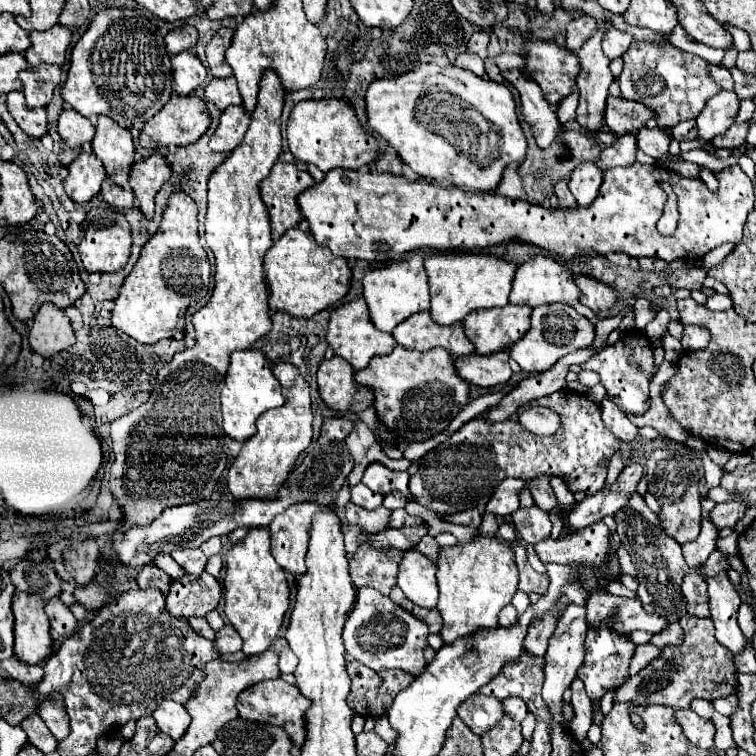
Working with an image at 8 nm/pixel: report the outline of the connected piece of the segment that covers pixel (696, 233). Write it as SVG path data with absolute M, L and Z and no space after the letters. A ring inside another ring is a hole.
M635 162L629 168L613 168L607 170L603 176L603 184L599 190L597 200L591 206L575 206L575 208L545 208L521 200L509 200L499 194L485 194L485 192L465 192L461 188L449 186L441 188L423 180L407 180L405 176L395 174L381 174L373 170L329 170L325 180L319 184L313 184L309 190L305 190L299 196L299 208L309 222L309 228L315 236L315 240L321 246L327 246L335 256L341 258L359 258L369 262L387 262L389 258L395 258L405 252L413 252L419 248L429 248L437 252L449 252L449 250L475 250L475 248L489 248L505 242L525 242L531 246L537 246L545 252L557 254L563 260L571 262L577 256L583 254L601 254L607 252L625 252L627 256L641 258L641 256L657 256L661 260L677 260L677 258L703 258L711 248L725 244L725 242L741 242L743 238L743 226L747 220L747 214L753 210L755 204L755 190L749 180L749 176L739 168L731 166L719 176L719 192L711 194L703 180L683 178L681 174L673 170L659 168L655 164L639 164ZM661 182L669 182L671 188L677 194L679 200L679 224L673 236L661 236L657 232L657 220L663 214L665 206L665 192L661 188Z

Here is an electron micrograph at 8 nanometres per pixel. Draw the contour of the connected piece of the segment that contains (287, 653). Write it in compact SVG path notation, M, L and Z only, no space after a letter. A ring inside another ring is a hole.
M289 646L281 648L279 650L279 670L287 672L287 674L293 674L295 666L297 666L297 656L293 654L293 650Z

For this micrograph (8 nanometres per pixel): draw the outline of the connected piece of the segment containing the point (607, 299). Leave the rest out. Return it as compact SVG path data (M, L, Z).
M575 276L575 284L581 290L581 304L589 306L597 314L607 312L617 302L617 290L607 284L601 284L587 276Z

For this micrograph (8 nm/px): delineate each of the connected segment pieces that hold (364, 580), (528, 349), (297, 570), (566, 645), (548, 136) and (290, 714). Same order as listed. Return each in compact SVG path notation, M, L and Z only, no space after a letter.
M363 544L353 560L349 562L351 578L355 586L371 586L379 590L381 594L389 596L395 578L397 578L397 566L403 558L403 552L399 550L389 550L389 552L379 552L373 550L371 546Z
M567 304L539 306L531 312L531 328L519 342L513 344L513 348L509 348L509 356L521 366L523 372L539 374L549 370L565 354L589 346L593 338L595 338L595 326L585 316L579 316L571 306Z
M301 502L297 506L289 506L289 510L279 514L271 522L269 530L273 556L285 572L295 576L305 574L305 554L309 544L311 518L319 510L321 508L315 502Z
M569 606L569 610L561 616L561 620L557 622L557 628L553 632L553 636L549 638L549 648L545 652L545 684L543 684L543 700L547 702L551 716L557 724L567 726L567 722L561 716L561 702L563 702L563 692L571 686L577 668L583 664L583 656L585 656L585 634L587 634L587 622L585 622L585 608L581 606Z
M521 70L503 72L503 78L517 88L517 92L521 96L523 118L533 128L533 136L535 136L537 146L547 148L561 132L561 122L557 120L555 108L549 106L549 102L545 102L541 88L537 88L535 82L525 78L521 74Z
M265 680L249 686L249 690L241 692L241 698L237 698L237 710L239 716L245 720L255 720L255 722L267 722L273 720L273 724L283 726L287 734L291 736L295 748L301 748L305 742L305 710L311 706L311 702L299 692L297 686L287 684L285 680Z

